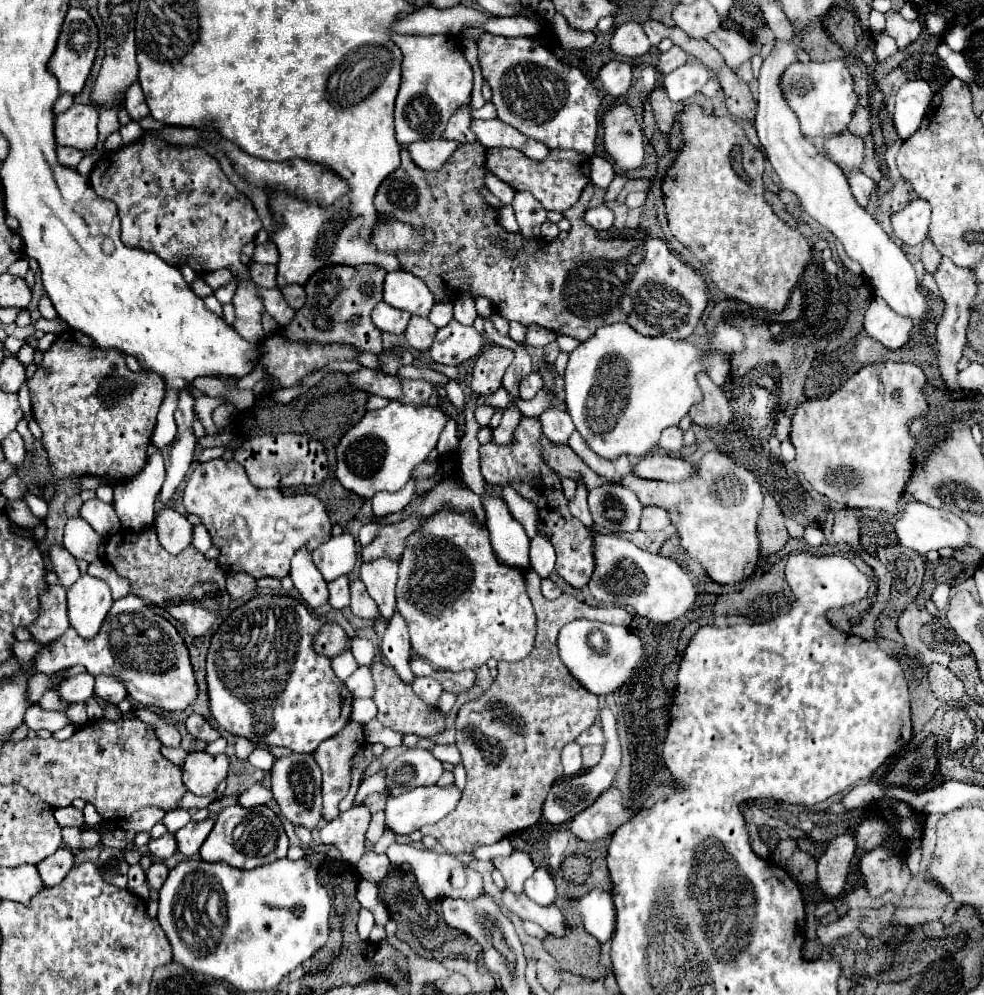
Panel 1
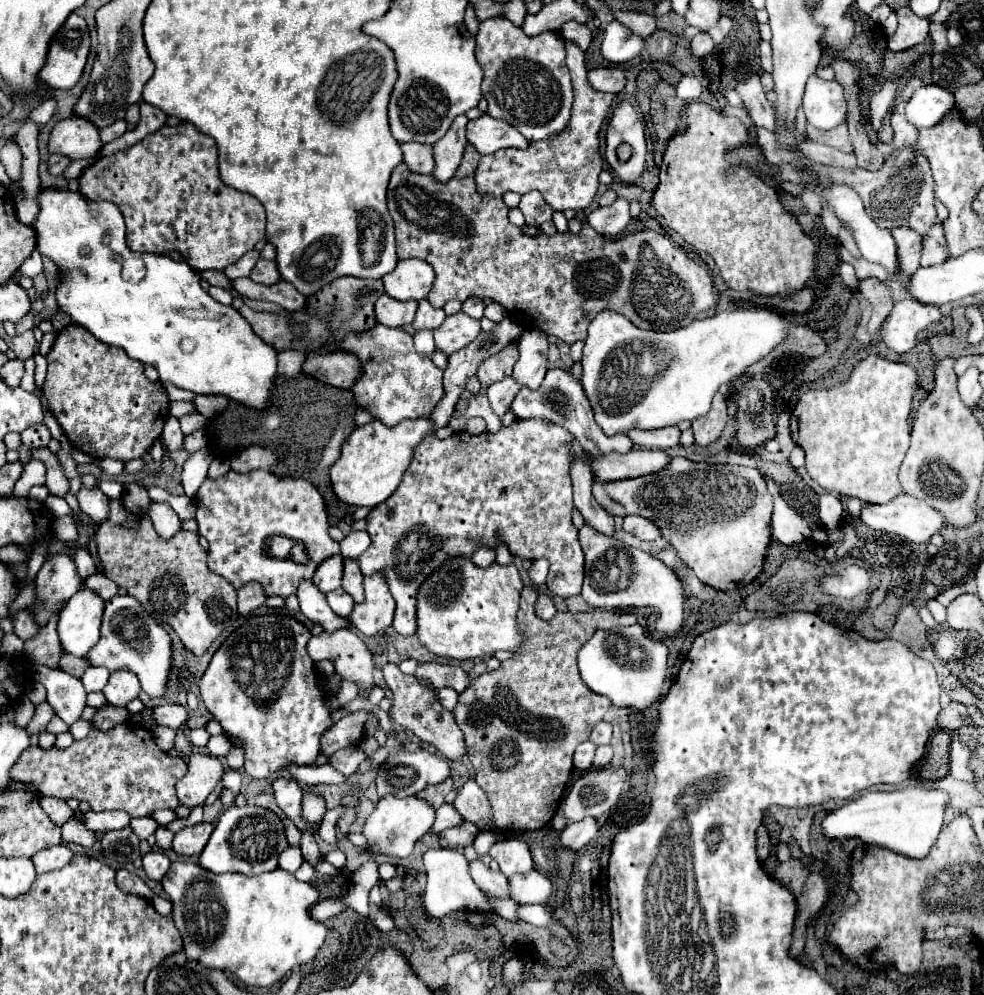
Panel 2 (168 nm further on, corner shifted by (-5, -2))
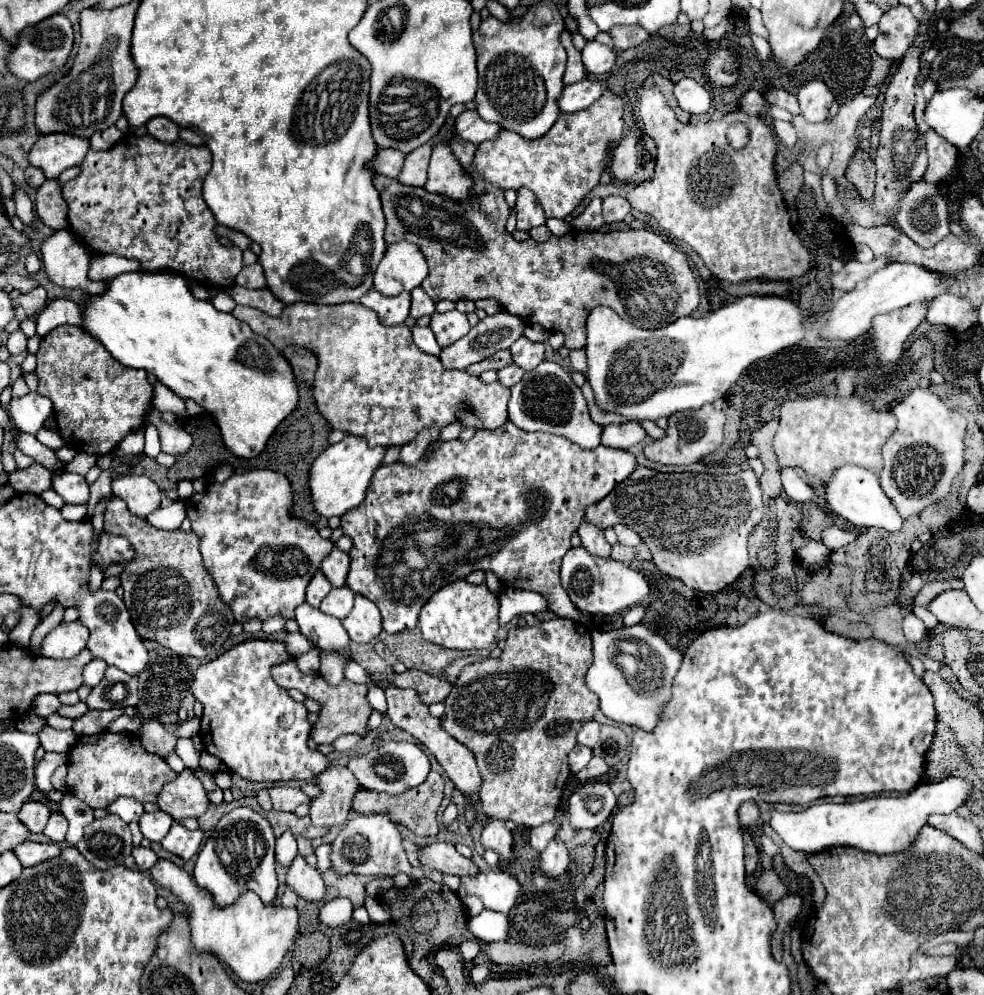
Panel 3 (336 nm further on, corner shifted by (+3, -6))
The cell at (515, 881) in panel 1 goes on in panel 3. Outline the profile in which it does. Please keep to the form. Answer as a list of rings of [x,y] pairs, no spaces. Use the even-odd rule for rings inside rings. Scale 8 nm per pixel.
[[[492,819],[492,823],[482,831],[480,843],[484,849],[494,851],[500,857],[500,861],[510,861],[514,855],[512,833],[510,829],[506,829],[506,823],[500,819]]]

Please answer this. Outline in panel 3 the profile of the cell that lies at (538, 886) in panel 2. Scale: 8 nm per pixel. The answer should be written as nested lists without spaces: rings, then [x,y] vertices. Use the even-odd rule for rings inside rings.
[[[484,871],[476,877],[464,877],[458,895],[476,895],[486,909],[508,913],[522,895],[522,885],[516,877],[504,871]]]

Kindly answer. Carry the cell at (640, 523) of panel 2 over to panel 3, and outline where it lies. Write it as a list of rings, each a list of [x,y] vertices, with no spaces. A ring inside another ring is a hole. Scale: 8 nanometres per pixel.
[[[614,525],[614,531],[616,531],[618,541],[622,545],[638,545],[640,543],[640,535],[634,529],[626,527],[626,525]]]

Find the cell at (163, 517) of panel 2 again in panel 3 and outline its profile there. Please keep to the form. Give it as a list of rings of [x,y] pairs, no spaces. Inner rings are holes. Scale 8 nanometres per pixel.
[[[124,475],[124,477],[112,481],[112,495],[124,499],[130,513],[146,519],[150,513],[160,509],[162,491],[148,477]]]

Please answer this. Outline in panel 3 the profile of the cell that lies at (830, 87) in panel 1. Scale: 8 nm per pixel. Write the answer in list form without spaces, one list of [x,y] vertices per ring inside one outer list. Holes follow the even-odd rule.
[[[810,81],[802,85],[798,91],[800,113],[810,123],[826,121],[832,101],[834,101],[834,93],[822,81]]]

